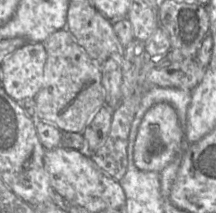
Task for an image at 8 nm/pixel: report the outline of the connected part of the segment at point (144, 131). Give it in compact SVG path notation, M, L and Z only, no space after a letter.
M160 102L144 114L134 143L135 166L142 171L162 171L181 148L182 129L175 109Z

